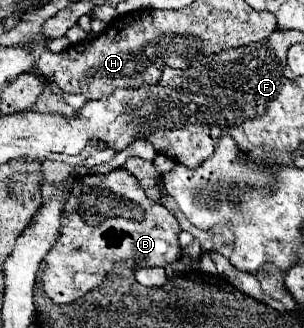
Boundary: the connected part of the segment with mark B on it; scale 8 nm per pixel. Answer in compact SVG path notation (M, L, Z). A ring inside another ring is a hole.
M125 169L111 171L107 175L85 175L75 179L71 187L71 195L65 203L65 211L61 217L61 239L45 257L45 271L43 271L43 291L55 303L73 303L75 299L83 297L87 291L101 285L101 281L117 267L127 269L141 269L141 267L167 267L169 263L177 261L181 255L179 247L179 233L181 227L177 219L163 207L147 199L143 187L131 173Z

